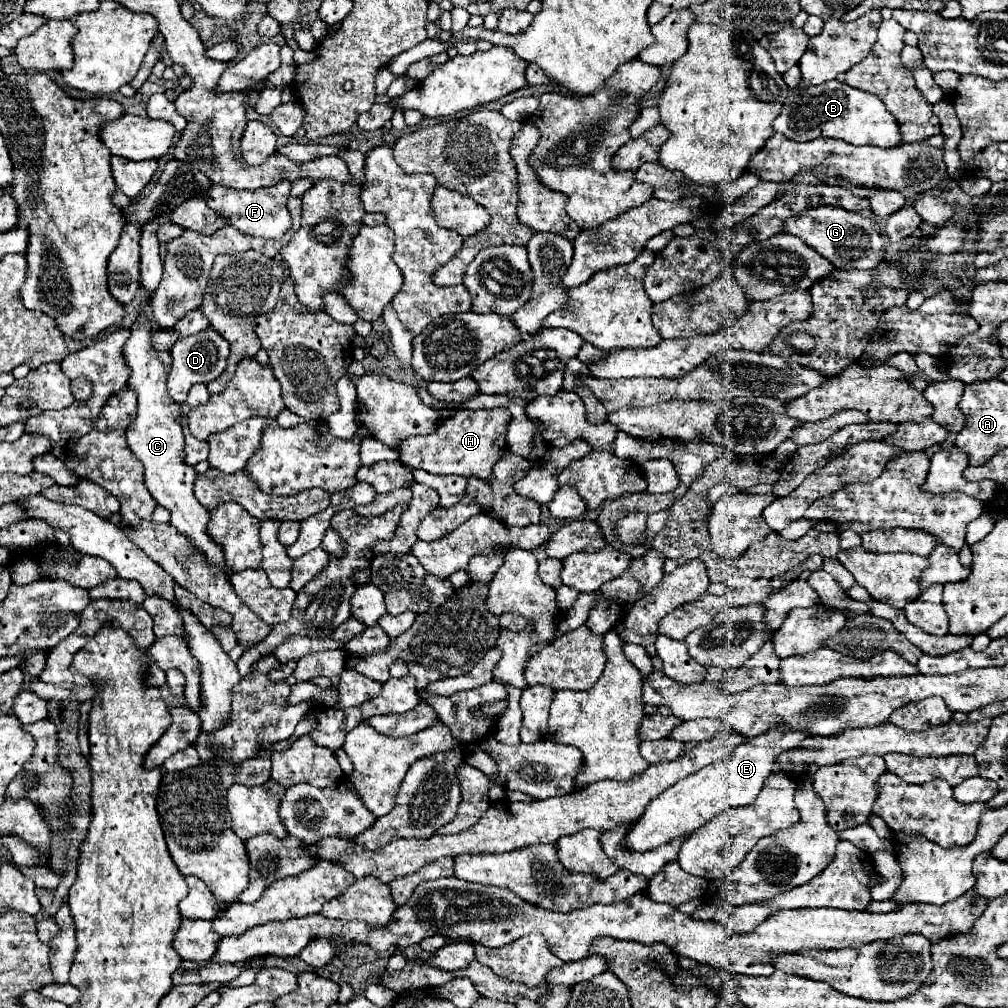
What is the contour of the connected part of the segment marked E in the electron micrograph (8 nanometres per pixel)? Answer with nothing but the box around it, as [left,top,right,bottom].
[623,729,811,851]

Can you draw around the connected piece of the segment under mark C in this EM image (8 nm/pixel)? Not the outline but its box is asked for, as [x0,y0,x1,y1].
[123,317,231,575]

